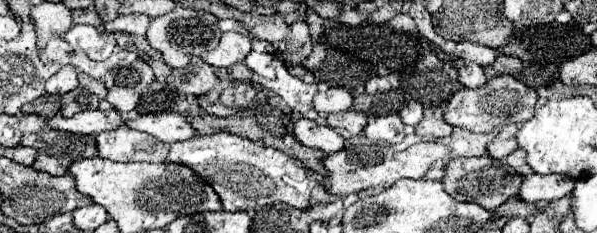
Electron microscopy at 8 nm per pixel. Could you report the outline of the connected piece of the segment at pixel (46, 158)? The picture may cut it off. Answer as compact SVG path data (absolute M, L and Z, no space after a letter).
M41 129L39 133L25 135L21 145L37 149L33 169L49 175L65 175L73 161L93 157L97 153L95 139L91 135L77 137L73 133L61 133L53 129Z

